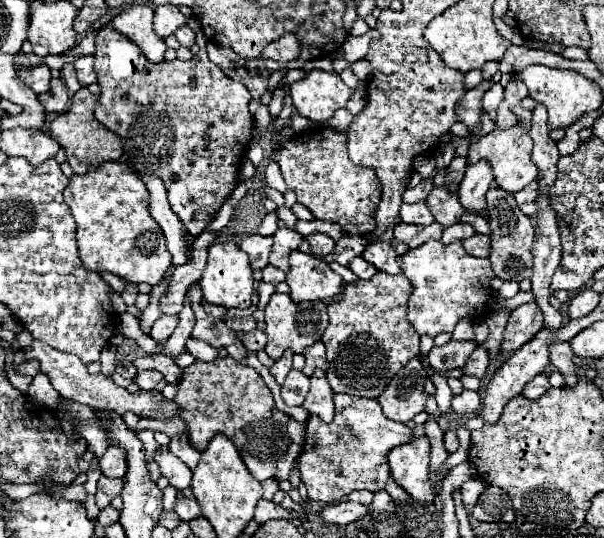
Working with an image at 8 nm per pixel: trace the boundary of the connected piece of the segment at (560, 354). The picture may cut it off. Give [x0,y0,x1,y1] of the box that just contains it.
[551,343,579,389]

